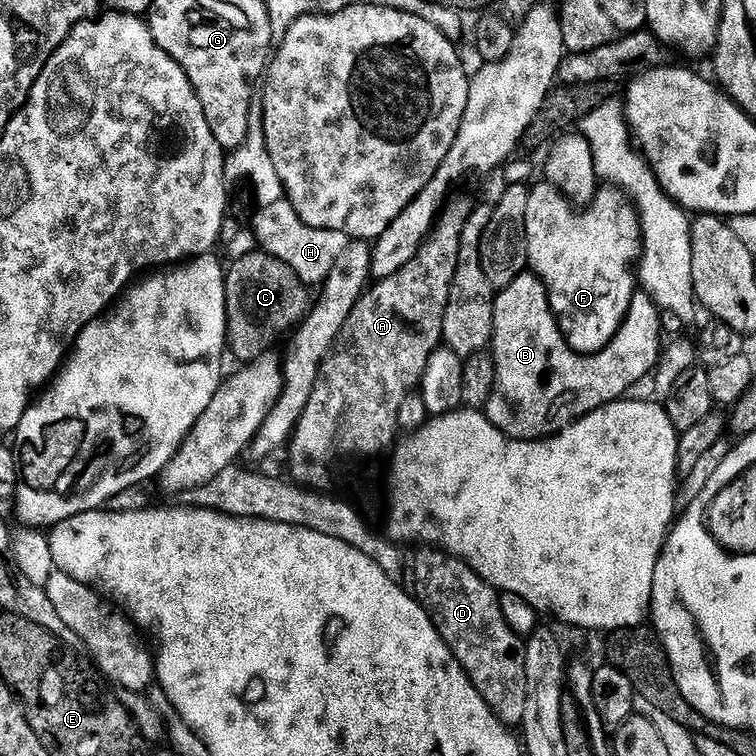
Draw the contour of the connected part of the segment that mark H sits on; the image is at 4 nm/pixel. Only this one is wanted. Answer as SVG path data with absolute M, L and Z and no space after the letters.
M287 198L263 205L259 211L260 213L250 223L250 229L256 236L257 245L274 258L286 262L286 266L294 270L301 284L305 286L323 285L334 268L334 262L342 254L342 250L348 248L350 237L338 230L318 230L314 226L306 226L306 222L298 218Z

